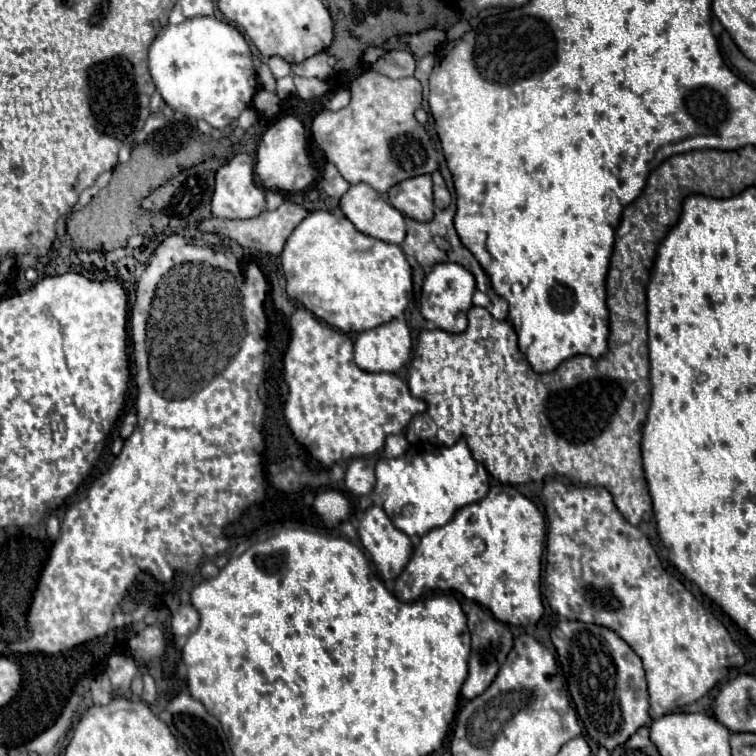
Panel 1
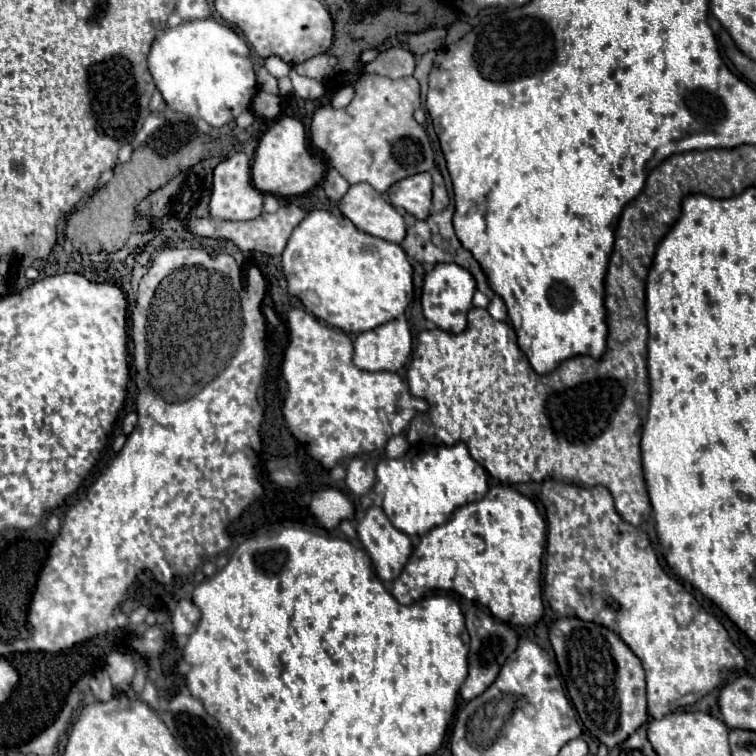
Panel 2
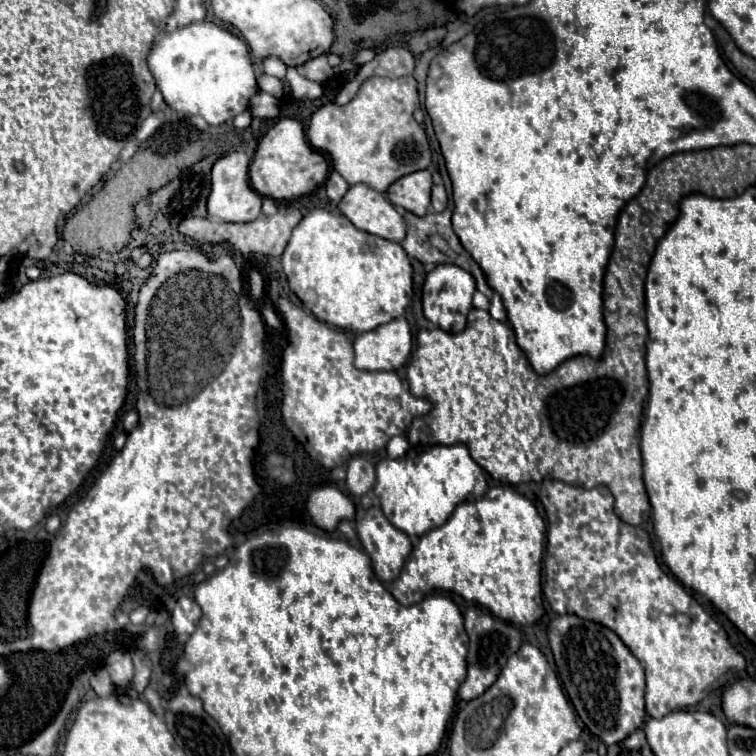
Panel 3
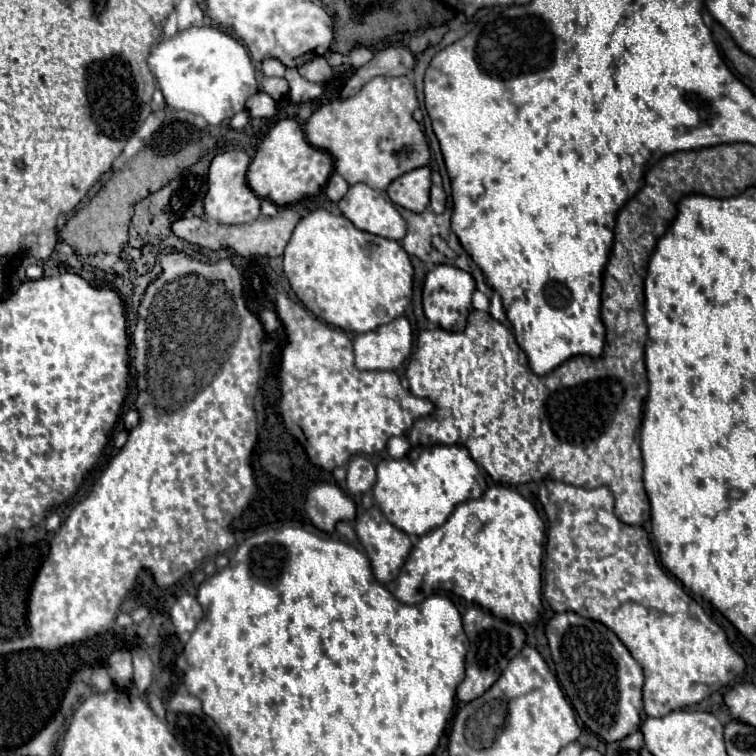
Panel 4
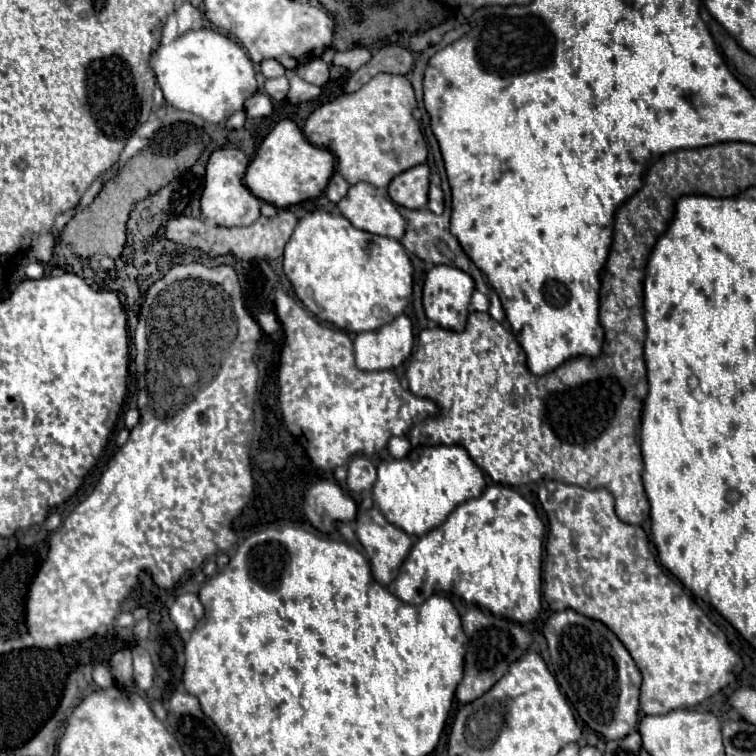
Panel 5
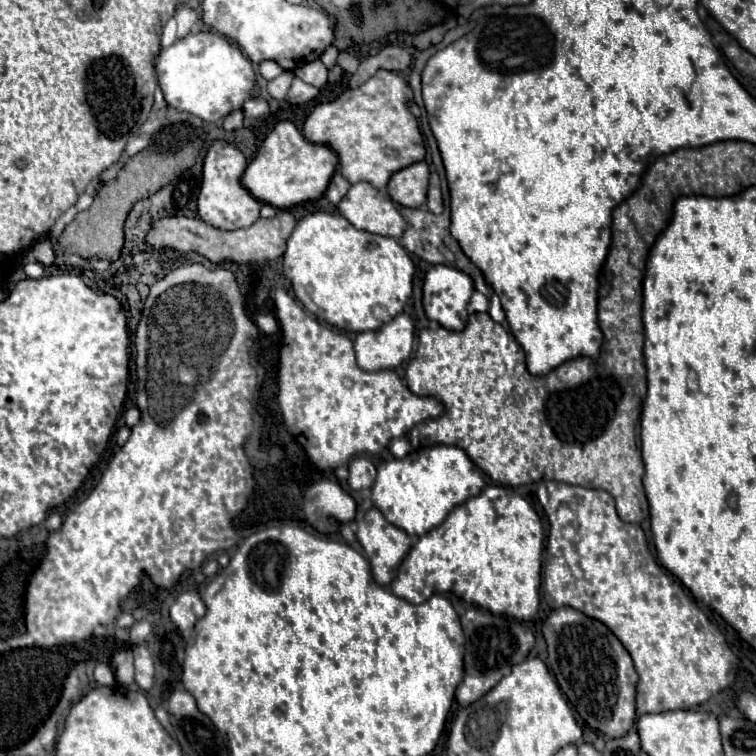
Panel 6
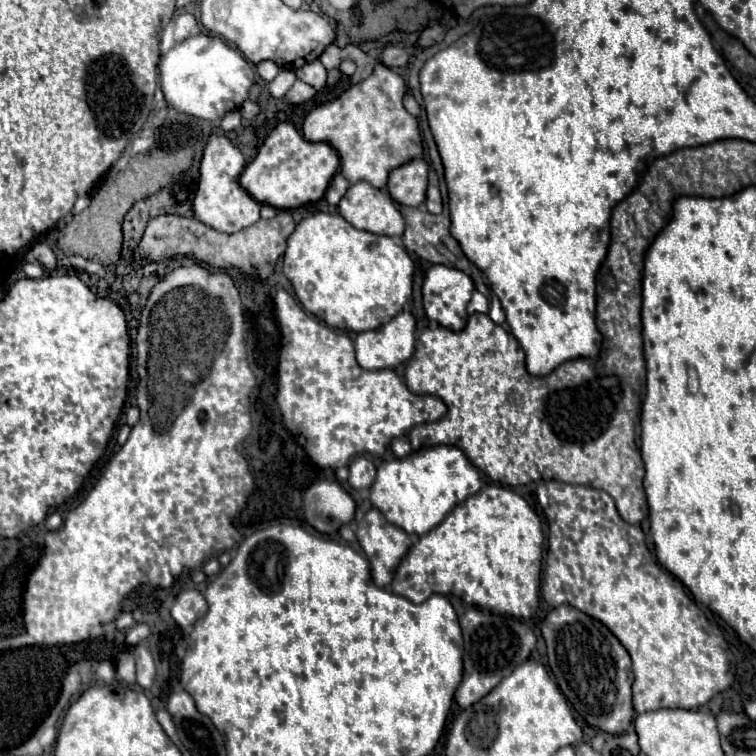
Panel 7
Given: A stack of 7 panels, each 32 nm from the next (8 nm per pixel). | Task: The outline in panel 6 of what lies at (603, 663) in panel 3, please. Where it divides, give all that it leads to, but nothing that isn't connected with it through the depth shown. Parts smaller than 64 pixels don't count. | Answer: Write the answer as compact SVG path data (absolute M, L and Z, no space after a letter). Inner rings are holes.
M570 606L550 612L542 624L542 634L548 644L548 666L576 712L588 726L602 734L610 738L624 736L634 726L636 718L634 686L638 674L620 640L602 622L592 620Z

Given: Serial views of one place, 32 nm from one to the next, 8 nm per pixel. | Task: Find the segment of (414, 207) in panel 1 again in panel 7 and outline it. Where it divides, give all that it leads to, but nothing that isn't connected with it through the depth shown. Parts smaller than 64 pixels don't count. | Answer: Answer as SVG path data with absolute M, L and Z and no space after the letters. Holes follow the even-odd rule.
M414 158L404 166L398 166L388 176L388 192L398 204L420 206L426 198L428 164L422 158Z

